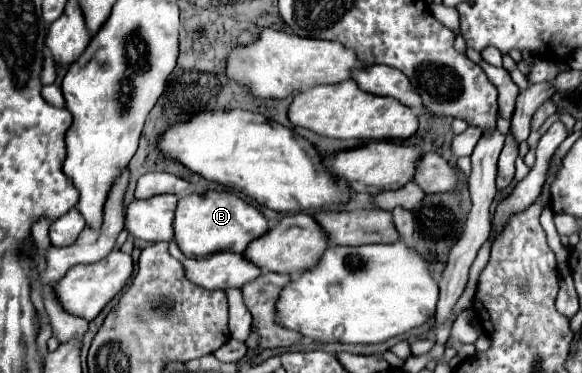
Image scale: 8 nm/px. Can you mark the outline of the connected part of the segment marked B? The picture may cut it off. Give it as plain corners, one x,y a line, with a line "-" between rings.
206,192
182,196
174,210
174,242
190,258
206,258
216,252
244,252
246,246
268,230
266,218
234,192

